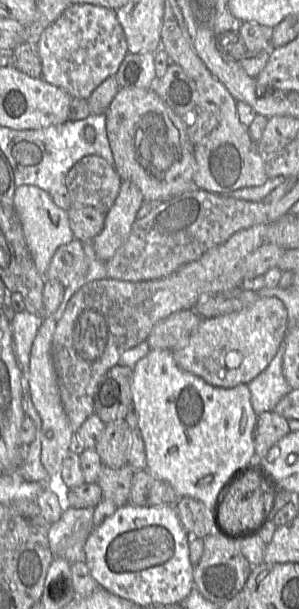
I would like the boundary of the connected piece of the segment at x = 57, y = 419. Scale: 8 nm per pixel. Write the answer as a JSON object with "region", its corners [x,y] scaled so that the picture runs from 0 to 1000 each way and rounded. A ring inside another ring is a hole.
{"region":[[[154,517],[124,550],[110,560],[100,581],[97,634],[107,660],[140,691],[137,700],[137,759],[167,780],[154,800],[167,801],[194,814],[194,801],[207,759],[227,741],[244,714],[227,683],[211,670],[191,632],[191,617],[177,599],[171,568],[187,539],[187,525],[174,517]]]}

